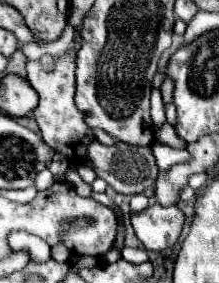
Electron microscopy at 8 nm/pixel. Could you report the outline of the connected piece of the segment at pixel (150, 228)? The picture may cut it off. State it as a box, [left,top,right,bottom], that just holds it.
[131,203,185,251]

